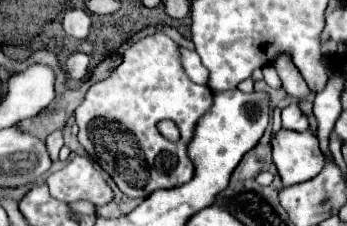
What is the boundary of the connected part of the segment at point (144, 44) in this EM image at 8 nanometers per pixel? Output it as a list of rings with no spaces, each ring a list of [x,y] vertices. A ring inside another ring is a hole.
[[[152,34],[134,42],[122,58],[122,64],[102,82],[90,86],[84,102],[76,108],[76,124],[80,128],[78,140],[86,146],[98,166],[110,174],[116,186],[130,198],[146,198],[154,190],[182,186],[194,176],[194,162],[188,156],[188,142],[196,130],[196,122],[212,108],[212,90],[190,82],[178,60],[178,46],[166,34]],[[174,120],[182,132],[182,140],[168,142],[160,136],[156,122]]]

